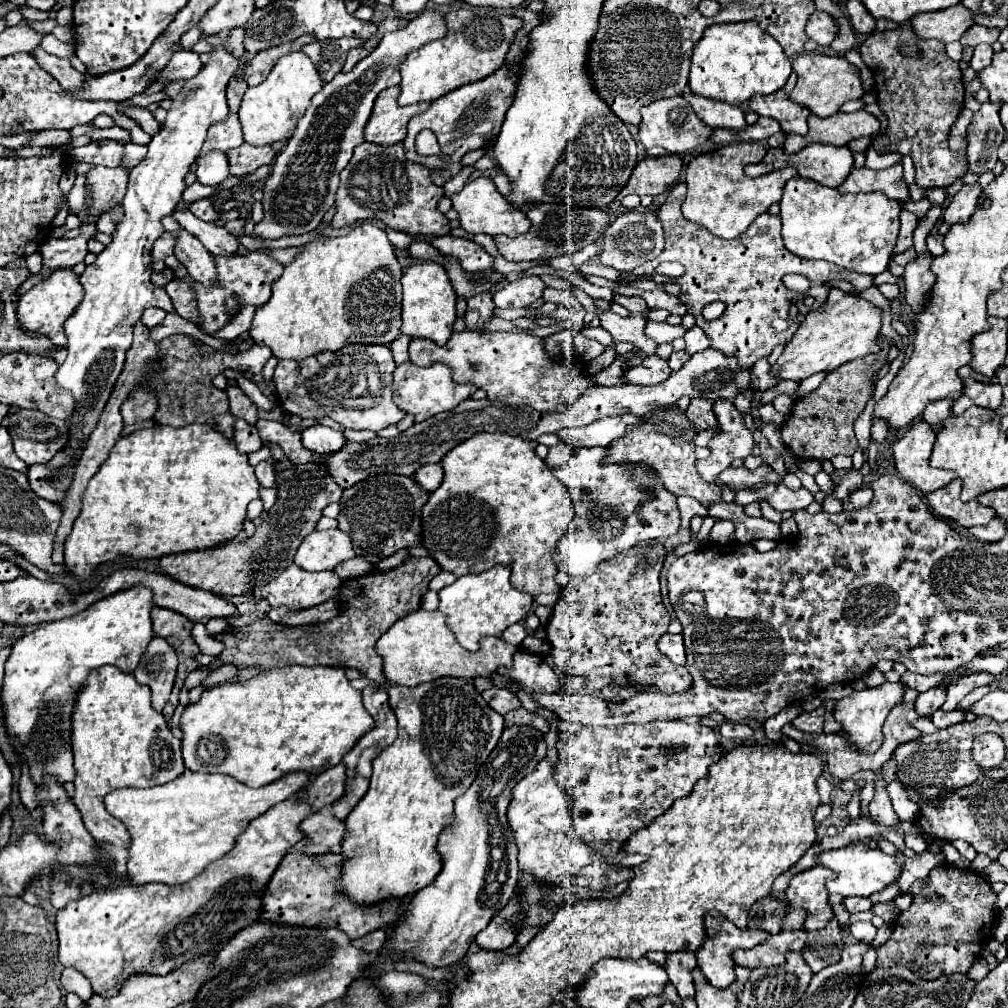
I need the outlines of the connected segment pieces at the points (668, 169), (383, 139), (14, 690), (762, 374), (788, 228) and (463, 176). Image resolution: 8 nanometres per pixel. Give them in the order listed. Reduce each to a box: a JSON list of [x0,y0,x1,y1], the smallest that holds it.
[[618,155,682,199],[364,85,430,145],[2,585,154,783],[752,357,780,391],[780,177,900,275],[444,165,474,197]]

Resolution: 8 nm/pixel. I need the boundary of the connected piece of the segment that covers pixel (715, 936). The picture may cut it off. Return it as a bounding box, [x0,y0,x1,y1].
[696,913,768,987]

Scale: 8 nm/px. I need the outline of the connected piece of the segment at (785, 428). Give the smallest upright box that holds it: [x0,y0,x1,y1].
[780,341,888,459]

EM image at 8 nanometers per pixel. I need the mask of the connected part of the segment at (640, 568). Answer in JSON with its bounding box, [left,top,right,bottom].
[546,541,692,693]

